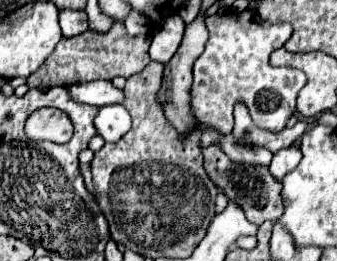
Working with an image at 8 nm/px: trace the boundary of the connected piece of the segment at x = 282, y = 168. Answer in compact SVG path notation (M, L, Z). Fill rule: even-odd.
M291 145L287 149L281 149L279 153L273 155L273 161L269 165L269 171L271 175L281 181L287 173L291 173L291 169L295 169L301 161L301 153L299 153L299 147L297 145Z

